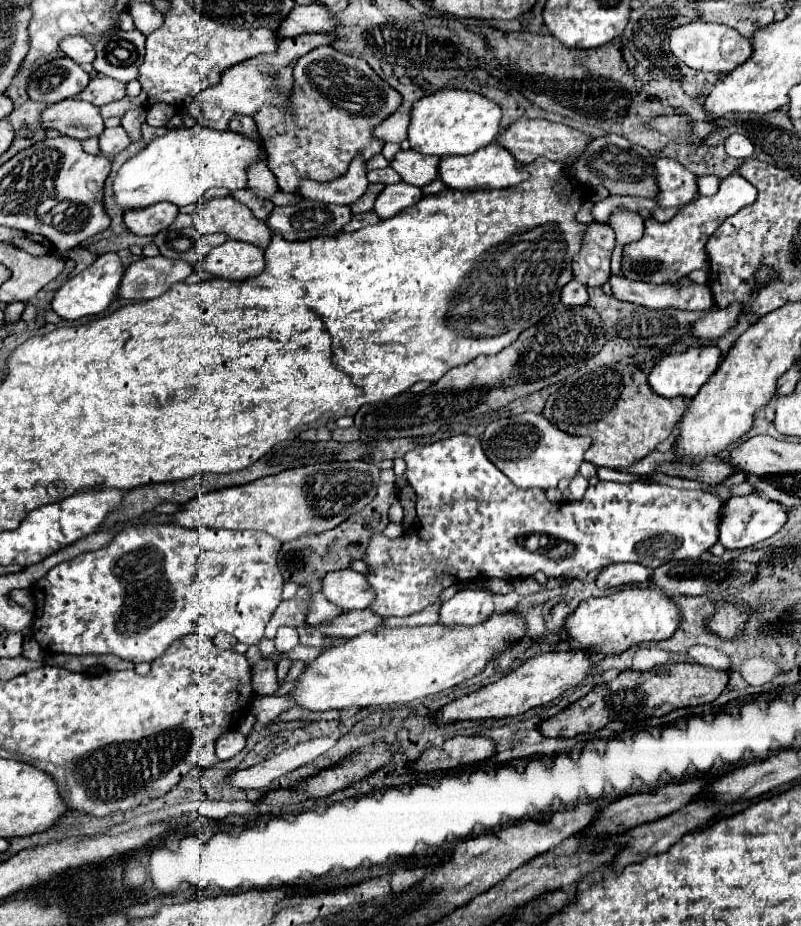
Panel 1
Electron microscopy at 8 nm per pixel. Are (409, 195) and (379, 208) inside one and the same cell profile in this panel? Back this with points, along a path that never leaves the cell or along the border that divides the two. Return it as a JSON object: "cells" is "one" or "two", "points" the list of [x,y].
{"cells":"one","points":[[394,206]]}

